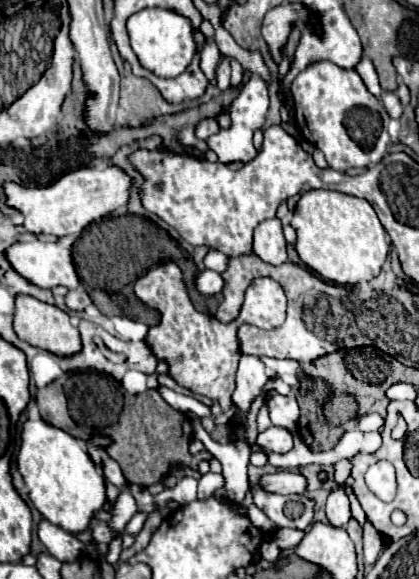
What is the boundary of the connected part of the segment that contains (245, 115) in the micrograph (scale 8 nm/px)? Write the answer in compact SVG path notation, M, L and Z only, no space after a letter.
M253 75L239 91L239 95L231 101L229 105L229 117L231 117L231 125L229 129L219 129L219 133L211 135L207 139L207 145L211 151L217 153L219 163L229 165L229 163L249 163L257 157L257 151L253 147L253 133L257 129L263 129L265 119L267 119L267 109L269 109L269 93L267 93L267 85L259 75Z

